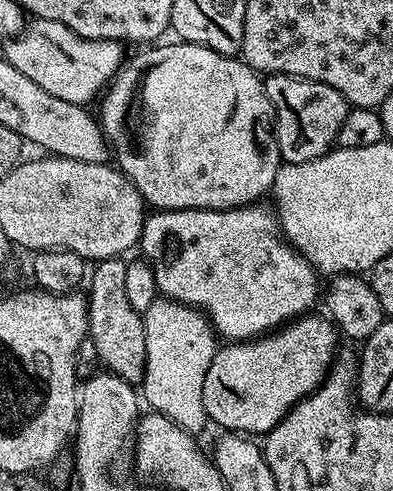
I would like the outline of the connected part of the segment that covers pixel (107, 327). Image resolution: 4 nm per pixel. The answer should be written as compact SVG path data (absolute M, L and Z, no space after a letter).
M119 257L97 261L88 276L88 338L96 346L98 364L105 371L118 375L133 386L141 385L146 369L143 313L128 302L124 285L128 282L127 261Z

